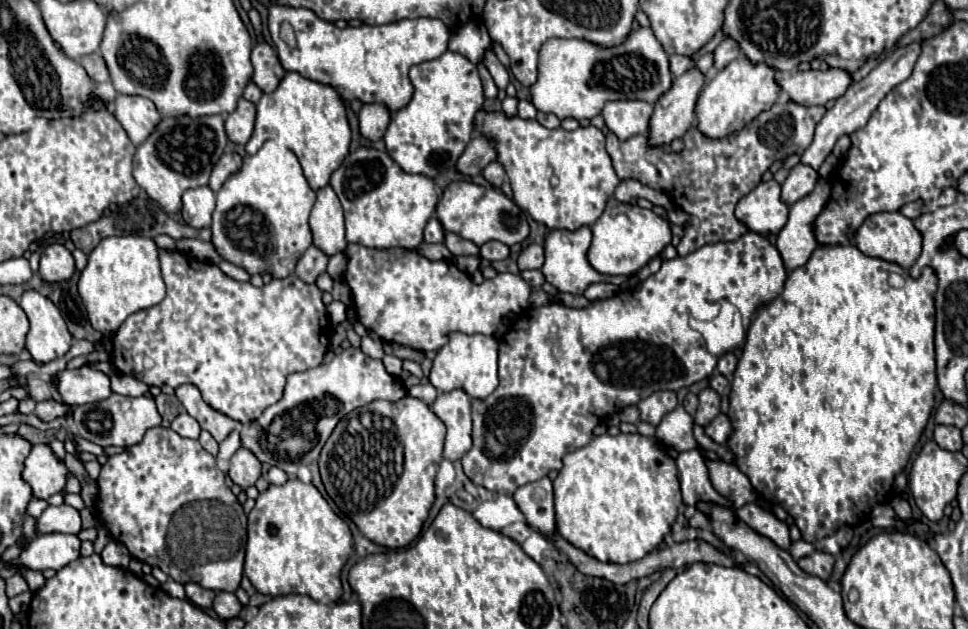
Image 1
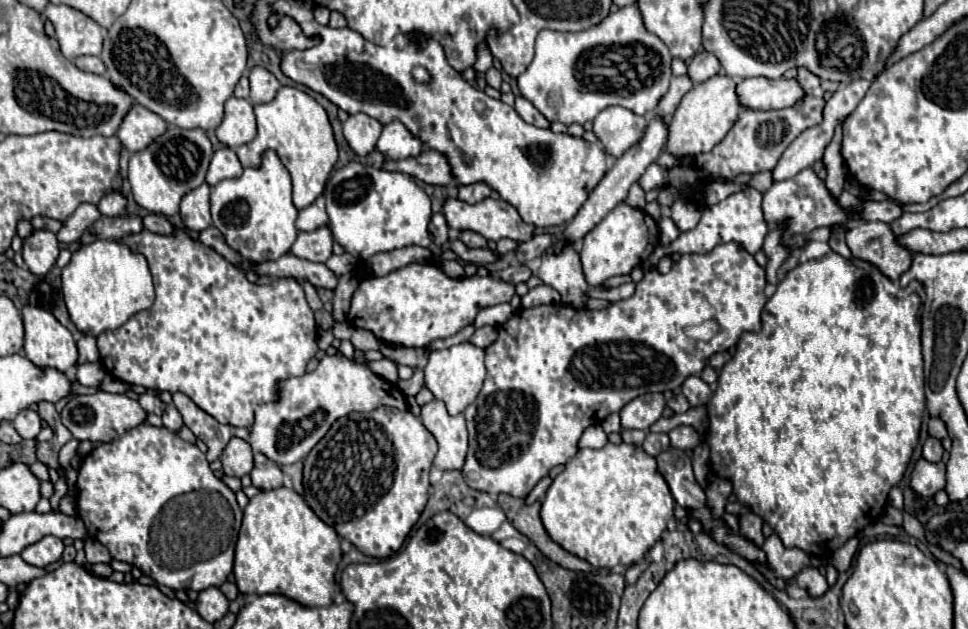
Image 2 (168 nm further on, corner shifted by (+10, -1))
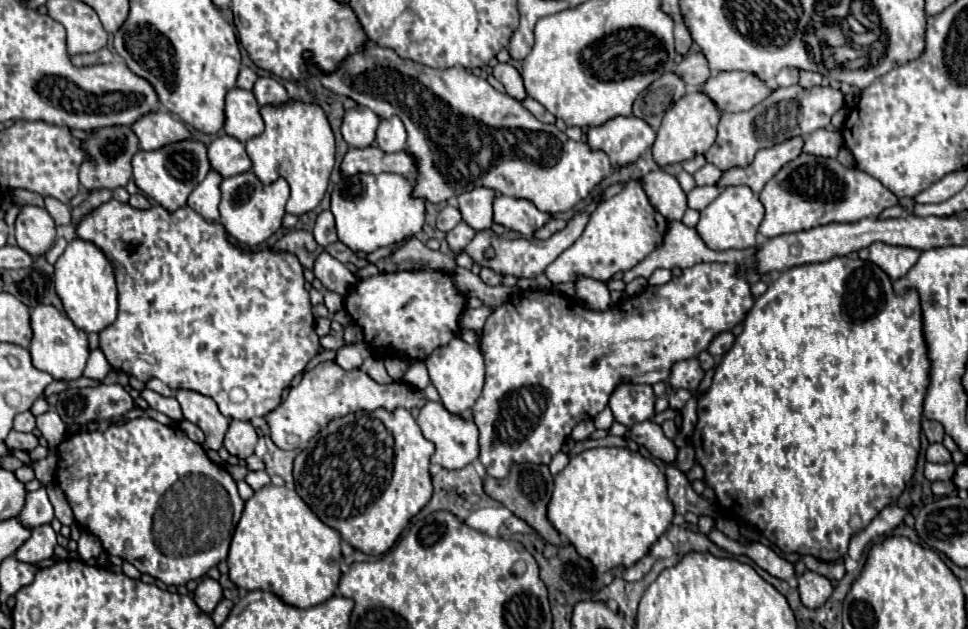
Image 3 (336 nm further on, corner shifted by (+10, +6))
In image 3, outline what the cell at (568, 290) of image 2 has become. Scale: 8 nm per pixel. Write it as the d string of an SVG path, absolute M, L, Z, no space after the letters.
M578 276L574 280L574 288L576 288L576 300L584 302L586 308L608 310L612 306L610 292L608 292L606 284L602 284L602 282L596 282L588 276Z

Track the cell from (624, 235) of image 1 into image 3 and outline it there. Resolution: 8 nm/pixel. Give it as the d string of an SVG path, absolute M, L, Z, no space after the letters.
M630 180L622 192L608 198L592 212L584 234L548 266L548 280L558 286L576 276L590 276L604 282L610 291L624 291L626 284L612 276L634 268L652 254L662 244L666 228L666 218L650 204L640 180Z

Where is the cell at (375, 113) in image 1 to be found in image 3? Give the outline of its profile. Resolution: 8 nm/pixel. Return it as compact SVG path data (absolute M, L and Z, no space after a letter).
M356 106L346 110L342 122L342 136L352 148L366 148L374 142L380 118L366 106Z

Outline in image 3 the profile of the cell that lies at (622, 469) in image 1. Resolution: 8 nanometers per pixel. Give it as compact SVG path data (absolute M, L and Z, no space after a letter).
M594 448L570 458L568 466L556 474L554 492L548 502L548 520L560 536L572 544L582 558L588 558L596 570L608 572L616 566L632 566L672 524L674 508L666 494L666 476L654 460L632 452L630 448Z

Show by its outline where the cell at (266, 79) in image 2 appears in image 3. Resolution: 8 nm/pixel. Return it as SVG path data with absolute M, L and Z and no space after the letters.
M260 76L252 88L252 94L256 96L258 104L264 106L264 104L284 104L288 102L288 94L284 90L284 86L274 80L272 76Z

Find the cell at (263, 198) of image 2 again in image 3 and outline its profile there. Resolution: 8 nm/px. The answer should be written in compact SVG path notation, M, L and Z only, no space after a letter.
M254 172L238 174L236 178L224 178L220 184L222 202L220 202L220 224L226 232L248 248L262 246L270 236L282 228L282 218L286 214L284 206L288 200L288 182L278 178L272 184L262 184Z

